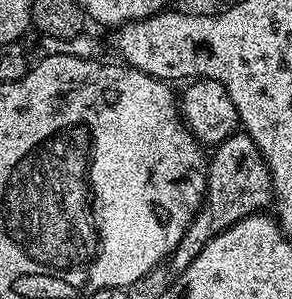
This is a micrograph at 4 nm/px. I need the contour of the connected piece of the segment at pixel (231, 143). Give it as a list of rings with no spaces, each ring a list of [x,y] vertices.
[[[243,131],[223,139],[212,150],[207,161],[205,200],[201,202],[187,231],[183,231],[183,239],[179,239],[175,251],[168,258],[168,268],[174,274],[182,273],[216,233],[222,233],[227,227],[247,217],[258,216],[262,211],[268,210],[265,208],[270,208],[272,200],[271,175],[259,147],[255,147],[255,143]]]

